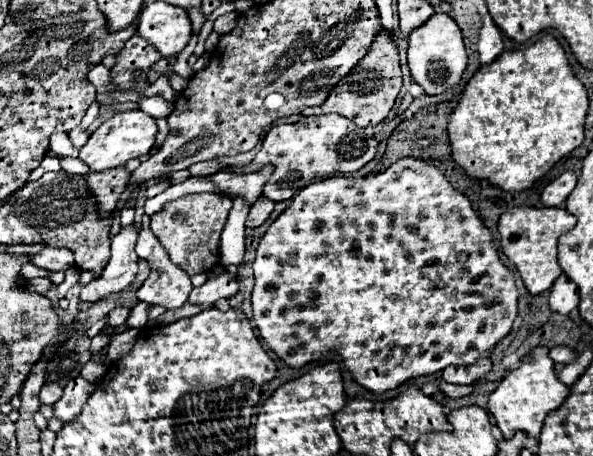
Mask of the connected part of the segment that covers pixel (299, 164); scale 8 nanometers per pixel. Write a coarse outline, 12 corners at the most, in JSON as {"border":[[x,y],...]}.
{"border":[[338,114],[270,128],[244,172],[274,164],[264,196],[296,196],[374,158],[374,136]]}

